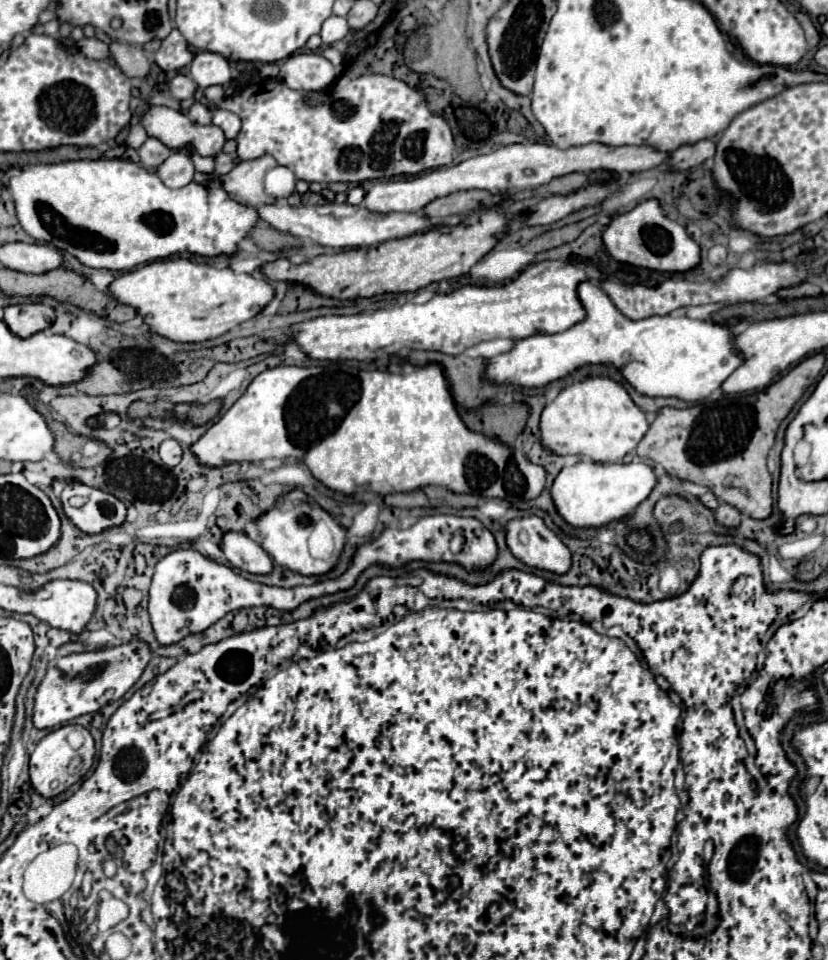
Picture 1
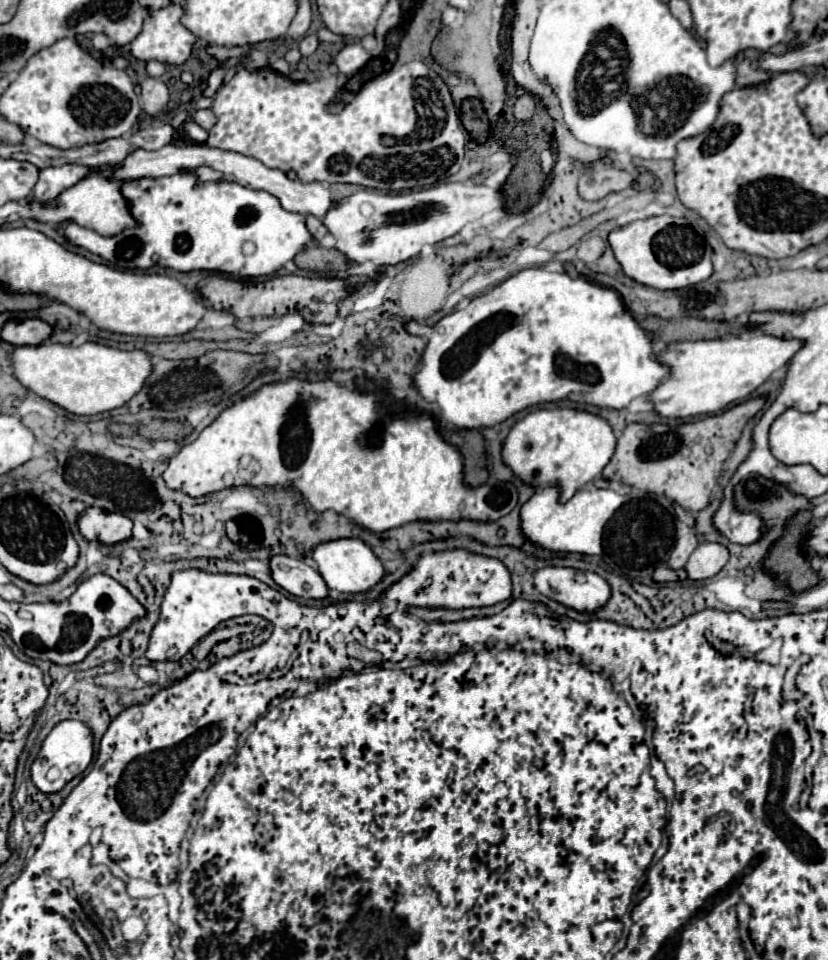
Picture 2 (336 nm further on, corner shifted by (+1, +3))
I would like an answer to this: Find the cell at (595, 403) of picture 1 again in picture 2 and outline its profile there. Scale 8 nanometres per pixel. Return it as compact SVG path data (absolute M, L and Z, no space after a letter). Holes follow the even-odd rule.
M544 408L530 412L512 426L502 444L502 462L516 478L534 488L556 484L560 488L560 502L566 502L586 482L600 476L602 468L614 454L614 448L614 432L600 416L570 408Z

